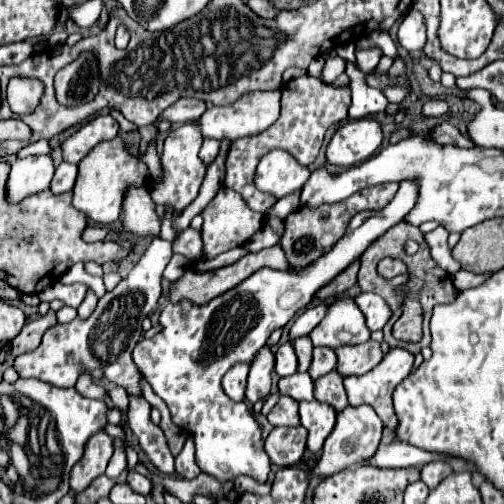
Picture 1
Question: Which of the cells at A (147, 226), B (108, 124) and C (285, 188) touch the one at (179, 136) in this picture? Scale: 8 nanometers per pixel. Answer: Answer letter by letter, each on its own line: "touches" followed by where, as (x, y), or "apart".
A: touches (151, 197)
B: apart
C: apart

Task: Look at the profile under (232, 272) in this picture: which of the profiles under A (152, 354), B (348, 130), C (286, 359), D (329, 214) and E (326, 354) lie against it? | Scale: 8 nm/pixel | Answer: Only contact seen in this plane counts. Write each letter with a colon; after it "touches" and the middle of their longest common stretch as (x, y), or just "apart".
A: touches (231, 288)
B: apart
C: apart
D: touches (285, 256)
E: apart

